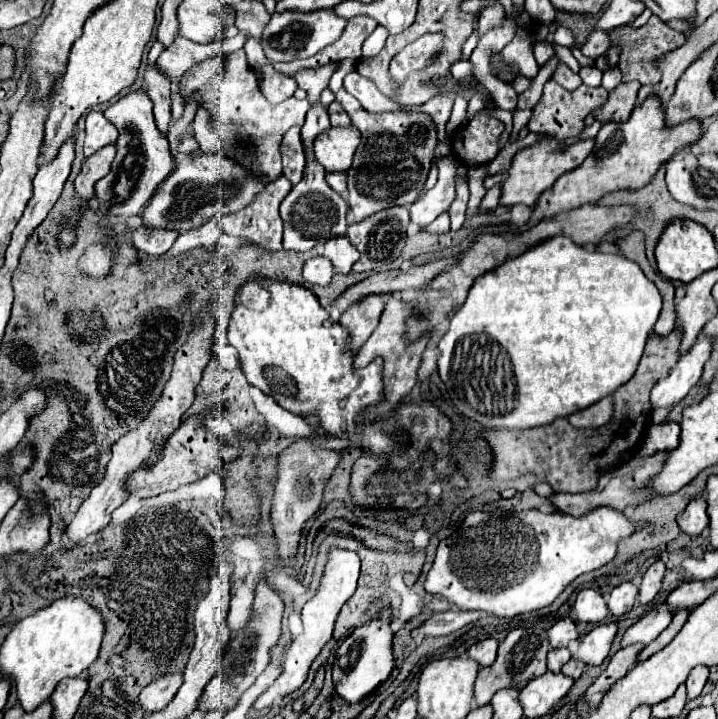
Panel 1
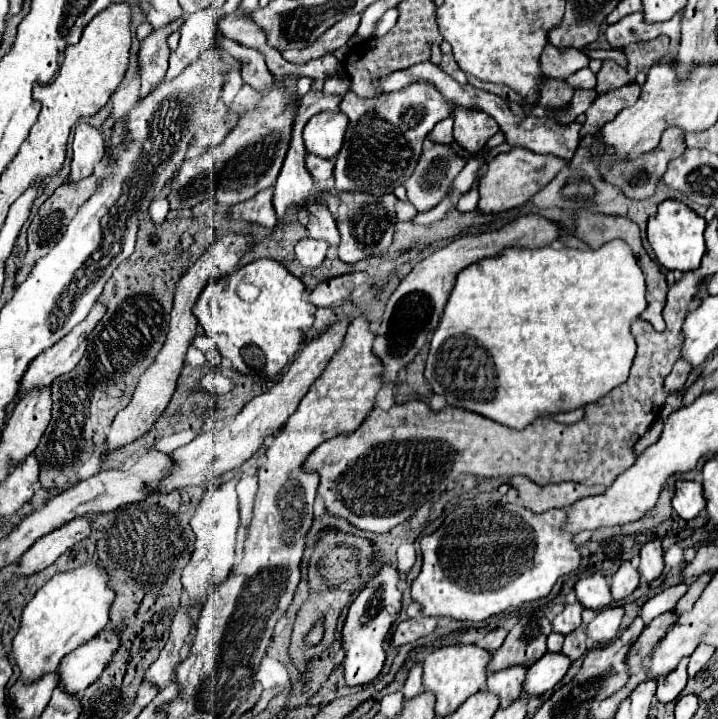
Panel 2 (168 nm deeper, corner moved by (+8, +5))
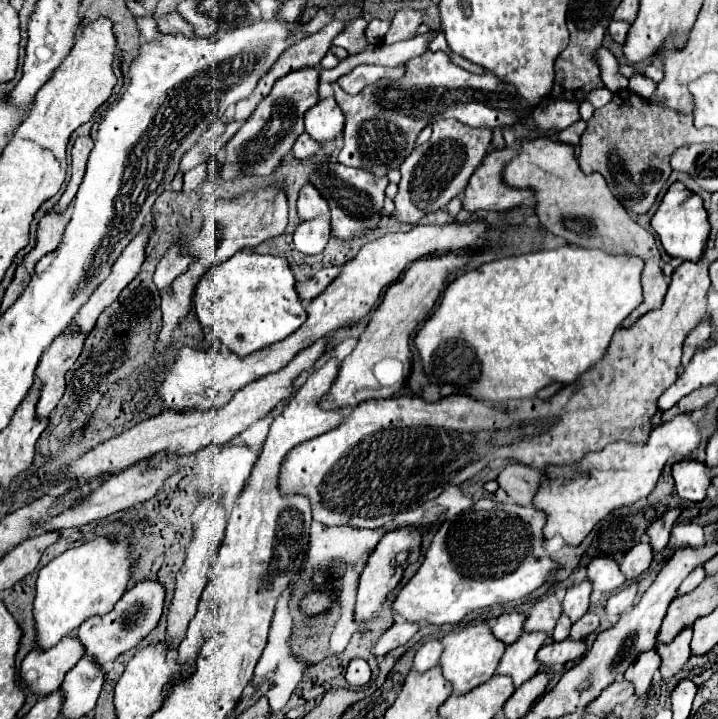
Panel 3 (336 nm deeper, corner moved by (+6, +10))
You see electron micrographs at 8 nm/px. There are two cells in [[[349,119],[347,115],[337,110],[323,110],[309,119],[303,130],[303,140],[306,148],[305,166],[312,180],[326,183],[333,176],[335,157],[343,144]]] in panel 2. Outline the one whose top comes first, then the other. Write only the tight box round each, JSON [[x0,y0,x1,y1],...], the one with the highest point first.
[[303,110,349,159],[305,153,335,183]]

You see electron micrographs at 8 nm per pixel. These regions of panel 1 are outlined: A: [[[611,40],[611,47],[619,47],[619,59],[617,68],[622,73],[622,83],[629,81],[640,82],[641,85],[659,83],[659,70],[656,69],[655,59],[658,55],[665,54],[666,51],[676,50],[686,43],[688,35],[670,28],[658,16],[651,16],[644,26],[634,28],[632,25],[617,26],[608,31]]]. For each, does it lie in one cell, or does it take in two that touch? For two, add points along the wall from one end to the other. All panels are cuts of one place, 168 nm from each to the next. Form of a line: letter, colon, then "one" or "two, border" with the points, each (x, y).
A: one

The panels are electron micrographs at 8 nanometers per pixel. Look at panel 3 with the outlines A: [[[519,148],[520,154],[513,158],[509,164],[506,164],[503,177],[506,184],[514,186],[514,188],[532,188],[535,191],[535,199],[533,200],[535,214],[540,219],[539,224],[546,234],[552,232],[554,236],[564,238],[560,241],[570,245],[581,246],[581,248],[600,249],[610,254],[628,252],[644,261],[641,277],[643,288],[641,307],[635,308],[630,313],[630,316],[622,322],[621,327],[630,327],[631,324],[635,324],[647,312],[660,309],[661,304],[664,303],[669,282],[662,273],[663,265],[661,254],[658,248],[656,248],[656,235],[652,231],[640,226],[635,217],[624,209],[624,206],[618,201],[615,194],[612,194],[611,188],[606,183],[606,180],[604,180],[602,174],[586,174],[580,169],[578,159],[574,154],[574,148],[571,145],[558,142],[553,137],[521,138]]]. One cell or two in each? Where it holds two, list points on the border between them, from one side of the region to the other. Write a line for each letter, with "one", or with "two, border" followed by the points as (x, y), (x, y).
A: one

